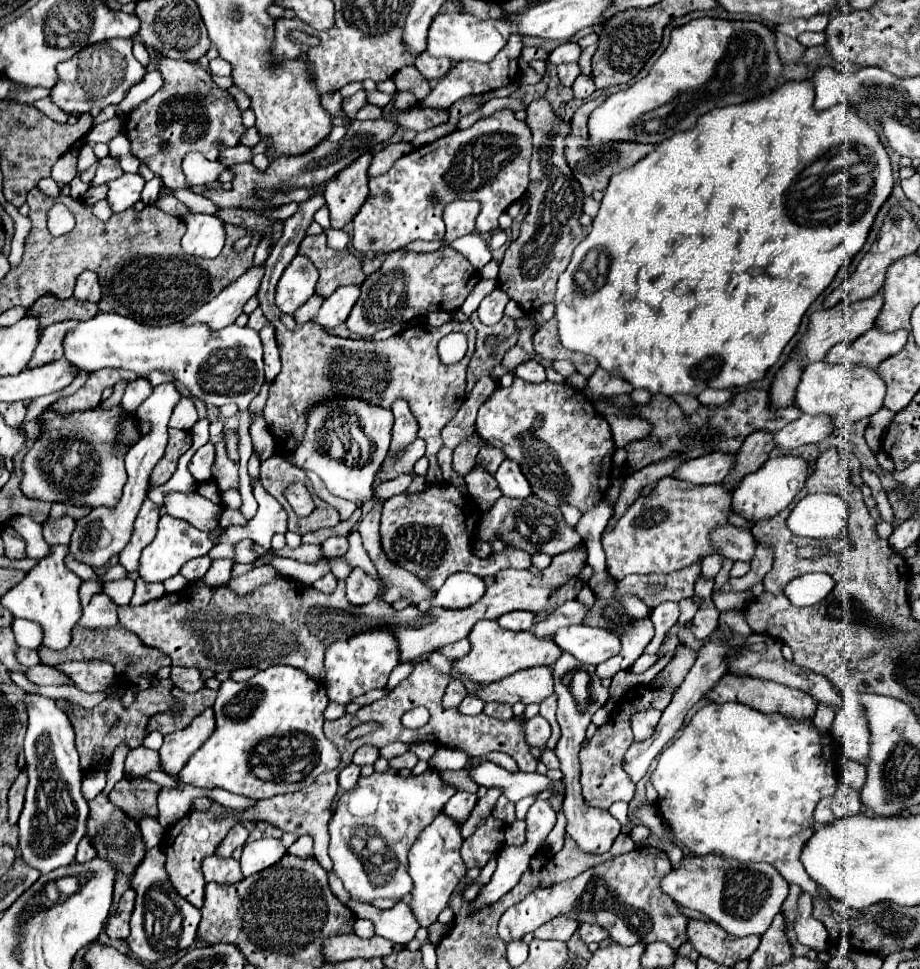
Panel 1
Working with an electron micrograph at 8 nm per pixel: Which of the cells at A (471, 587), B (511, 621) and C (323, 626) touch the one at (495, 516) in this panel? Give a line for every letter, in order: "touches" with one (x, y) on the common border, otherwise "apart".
A: apart
B: apart
C: touches (565, 551)

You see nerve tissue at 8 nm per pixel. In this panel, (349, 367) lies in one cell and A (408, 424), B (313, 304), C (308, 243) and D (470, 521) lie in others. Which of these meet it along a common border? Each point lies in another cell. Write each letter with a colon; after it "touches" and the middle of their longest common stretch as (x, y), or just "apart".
A: touches (410, 410)
B: touches (301, 322)
C: touches (299, 244)
D: touches (436, 483)

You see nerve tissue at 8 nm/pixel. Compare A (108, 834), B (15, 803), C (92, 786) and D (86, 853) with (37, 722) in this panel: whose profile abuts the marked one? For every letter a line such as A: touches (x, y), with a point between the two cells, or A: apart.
A: touches (87, 818)
B: touches (24, 794)
C: touches (80, 788)
D: touches (77, 846)

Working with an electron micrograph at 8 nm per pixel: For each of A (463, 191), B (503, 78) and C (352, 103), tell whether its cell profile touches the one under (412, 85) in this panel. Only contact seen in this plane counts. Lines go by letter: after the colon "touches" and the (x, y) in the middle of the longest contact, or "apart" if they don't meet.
A: apart
B: touches (427, 95)
C: apart

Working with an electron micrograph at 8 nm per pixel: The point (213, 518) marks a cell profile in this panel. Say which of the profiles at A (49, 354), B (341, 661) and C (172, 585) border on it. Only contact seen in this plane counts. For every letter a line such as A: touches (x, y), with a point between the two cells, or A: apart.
A: apart
B: apart
C: apart

